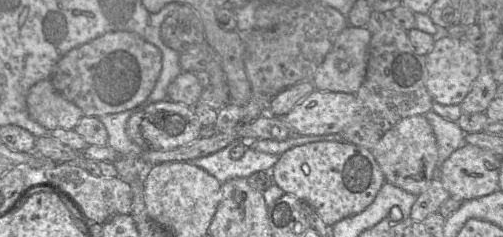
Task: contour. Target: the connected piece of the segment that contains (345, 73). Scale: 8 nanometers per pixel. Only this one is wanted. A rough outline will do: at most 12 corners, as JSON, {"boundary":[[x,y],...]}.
{"boundary":[[346,27],[313,78],[316,90],[356,94],[372,33]]}

